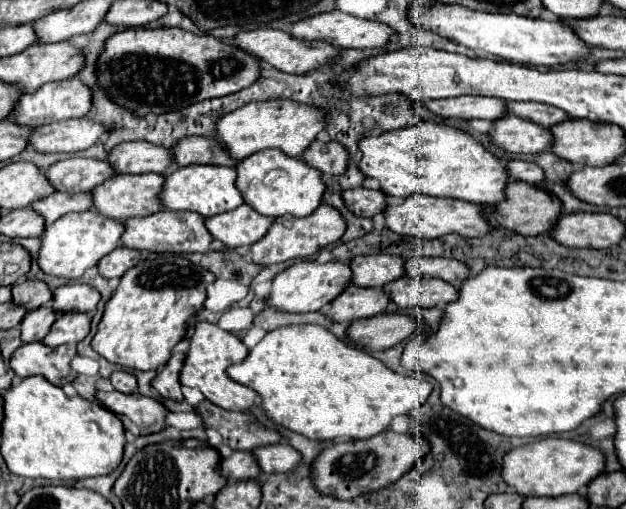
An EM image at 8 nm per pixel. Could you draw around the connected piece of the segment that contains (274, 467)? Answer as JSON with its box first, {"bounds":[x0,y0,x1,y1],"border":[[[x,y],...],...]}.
{"bounds":[253,444,301,474],"border":[[[273,444],[273,446],[261,446],[253,450],[253,458],[261,472],[273,474],[273,472],[289,472],[293,470],[301,456],[297,450],[293,450],[289,444]]]}

